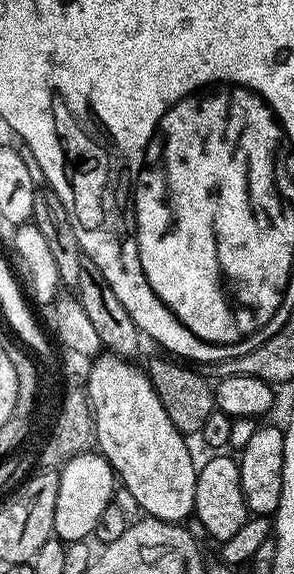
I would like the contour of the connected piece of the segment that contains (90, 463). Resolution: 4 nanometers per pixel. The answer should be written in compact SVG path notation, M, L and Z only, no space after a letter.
M88 451L72 457L58 471L60 481L60 493L56 493L56 521L54 522L54 535L64 544L81 543L89 540L96 529L96 521L100 521L100 513L108 509L108 505L114 501L116 490L116 476L112 465L101 453Z

